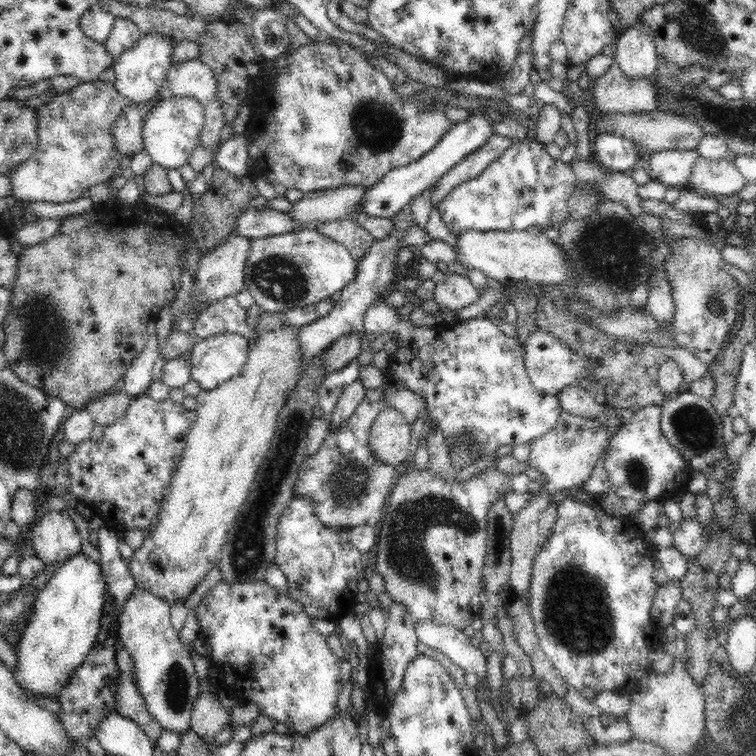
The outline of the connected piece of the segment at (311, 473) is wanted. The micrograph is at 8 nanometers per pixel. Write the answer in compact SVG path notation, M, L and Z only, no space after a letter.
M368 389L354 414L330 429L318 452L307 455L300 467L293 496L307 498L314 514L328 528L352 529L362 524L376 526L383 518L386 498L400 476L400 468L382 463L370 447L369 434L376 417L387 407L383 389Z

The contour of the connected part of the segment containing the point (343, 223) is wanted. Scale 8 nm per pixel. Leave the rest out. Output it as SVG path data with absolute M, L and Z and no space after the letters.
M347 219L318 223L316 230L331 240L346 245L357 262L366 256L367 246L372 242L371 235L360 224Z

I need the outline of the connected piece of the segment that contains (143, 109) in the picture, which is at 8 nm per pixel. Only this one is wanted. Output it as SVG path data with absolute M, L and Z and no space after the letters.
M154 101L145 103L128 103L120 112L120 116L112 122L112 137L116 153L134 154L143 150L142 124L144 116L154 108Z

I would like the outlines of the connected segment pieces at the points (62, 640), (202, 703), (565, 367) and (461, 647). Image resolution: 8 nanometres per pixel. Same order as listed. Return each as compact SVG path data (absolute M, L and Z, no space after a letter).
M80 552L71 556L66 562L57 565L54 575L46 582L43 589L38 590L33 614L29 620L18 646L16 646L17 664L13 672L16 683L23 692L30 691L34 696L42 698L58 698L60 690L70 684L70 676L76 672L88 652L95 646L96 636L100 630L104 594L107 592L107 582L101 566L90 556Z
M202 692L194 704L191 713L191 729L211 747L214 736L218 735L229 723L229 712L219 702L217 694Z
M540 328L530 334L524 347L524 358L529 382L541 395L556 395L566 386L574 384L577 379L585 377L593 379L585 369L589 365L587 356L580 356L570 351L566 345L556 341L552 334L544 332Z
M431 620L415 624L416 635L420 642L444 653L454 664L466 673L474 673L484 681L487 676L487 656L472 645L470 637L460 629L447 624L436 624Z

